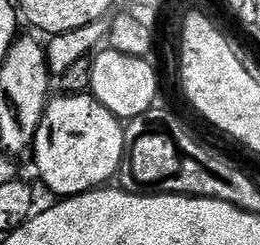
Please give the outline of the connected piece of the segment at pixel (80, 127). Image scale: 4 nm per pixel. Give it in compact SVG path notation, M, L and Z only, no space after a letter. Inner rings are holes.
M90 93L52 97L37 128L33 152L39 178L60 199L106 187L119 173L124 123Z

